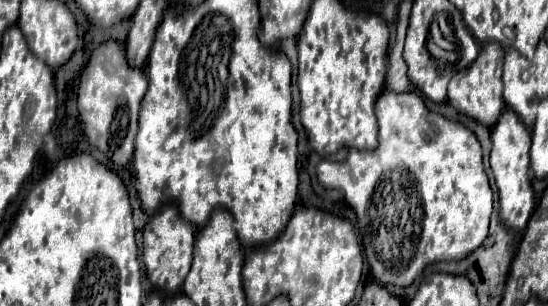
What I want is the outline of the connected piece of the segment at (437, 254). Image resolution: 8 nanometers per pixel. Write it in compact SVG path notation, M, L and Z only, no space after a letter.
M386 90L378 102L376 102L376 118L380 122L380 146L372 152L360 152L360 150L350 150L348 158L344 162L336 162L336 164L318 164L316 166L316 174L318 174L318 182L324 188L334 188L340 190L348 202L348 206L356 212L358 216L358 228L360 228L360 236L362 236L362 246L364 246L364 254L368 258L370 264L370 272L372 272L372 280L380 286L410 286L428 264L434 262L444 262L444 260L462 260L468 254L472 254L476 248L482 246L484 238L488 236L488 224L490 224L490 214L492 214L492 188L488 184L488 176L484 174L484 166L482 166L482 148L480 142L476 140L476 136L464 126L464 124L456 124L452 120L446 120L440 114L430 112L422 98L416 96L414 92L406 92L406 94L396 94Z

